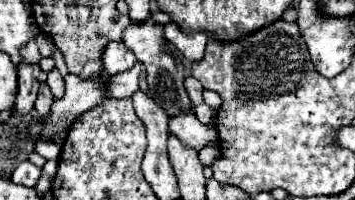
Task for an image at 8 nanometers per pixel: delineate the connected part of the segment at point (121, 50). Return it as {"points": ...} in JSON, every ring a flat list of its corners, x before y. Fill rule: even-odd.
{"points":[[109,43,109,49,105,49,105,71,109,75,129,71,135,63,137,59,123,43]]}

